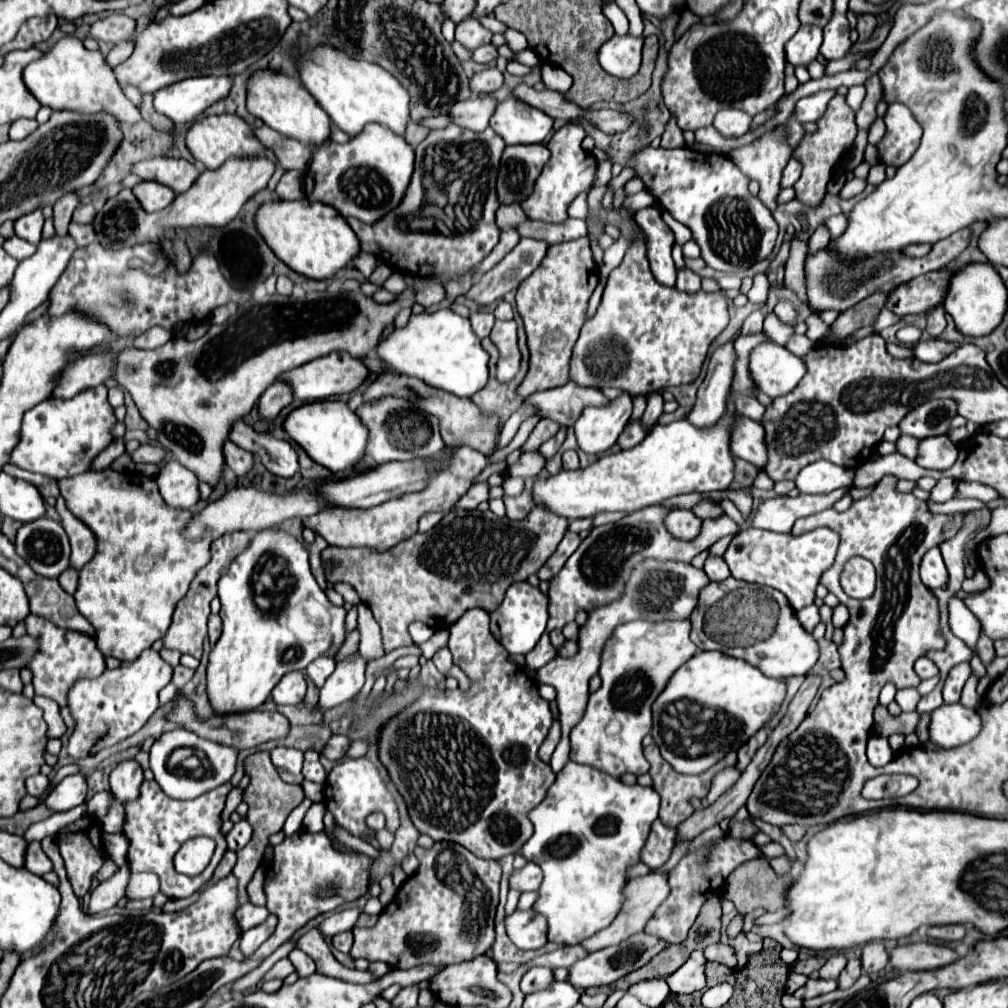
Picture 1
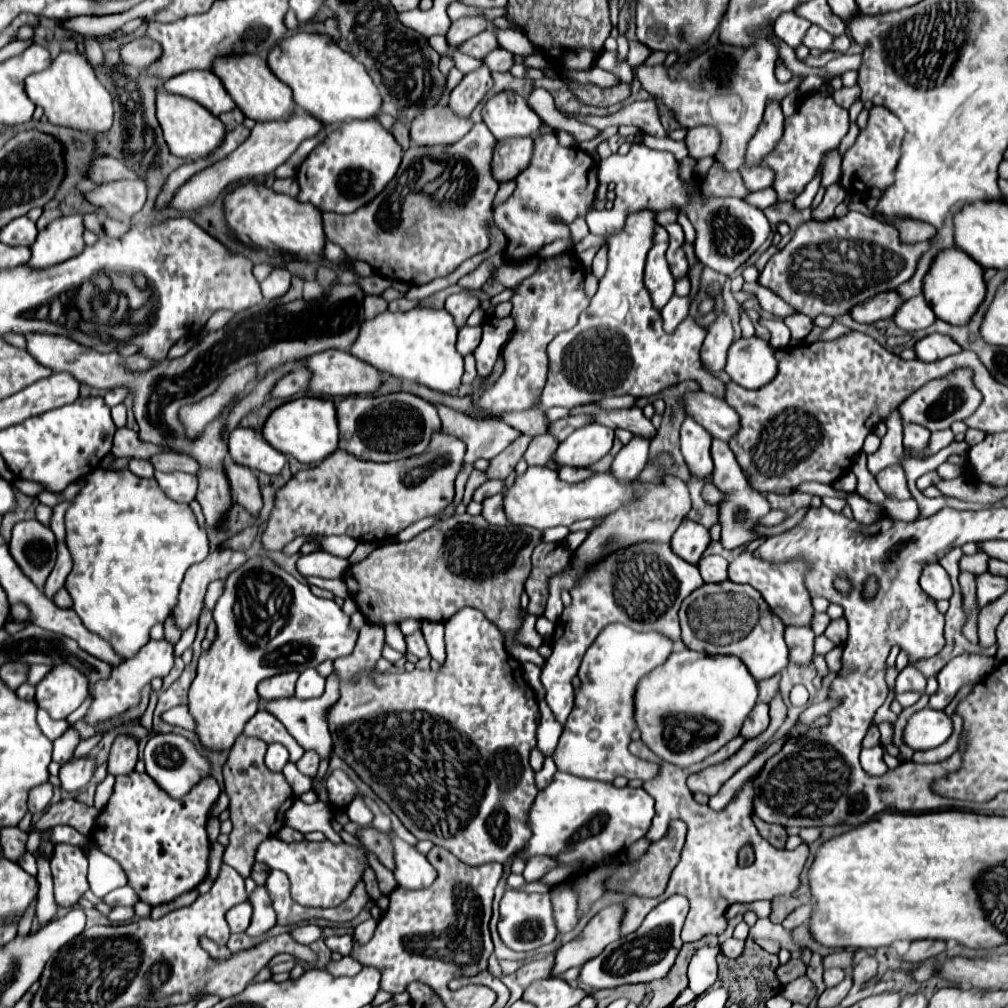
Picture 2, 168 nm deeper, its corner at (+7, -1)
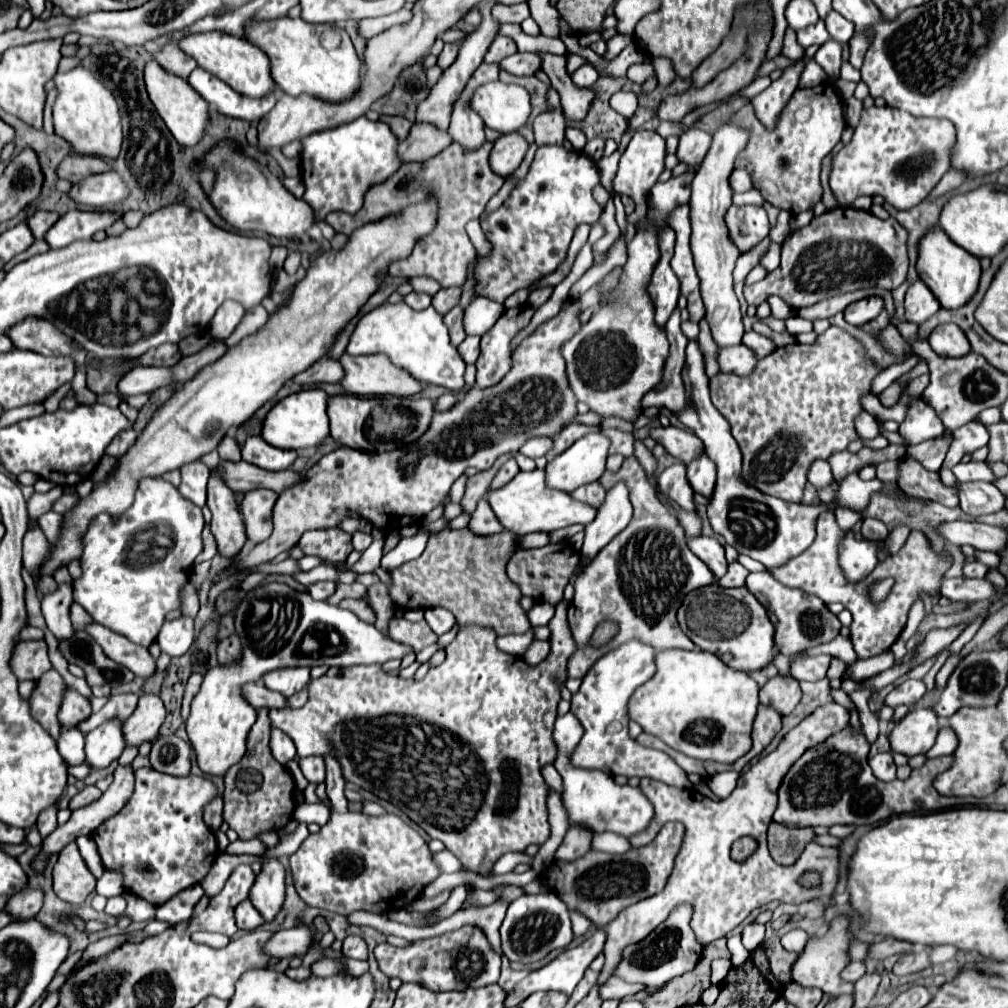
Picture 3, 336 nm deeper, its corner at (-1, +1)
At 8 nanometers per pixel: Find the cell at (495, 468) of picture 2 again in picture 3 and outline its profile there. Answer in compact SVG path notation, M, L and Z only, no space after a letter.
M503 454L501 458L497 458L497 462L495 462L489 470L477 472L475 476L469 478L467 488L465 488L465 496L463 496L463 500L461 500L461 506L463 506L465 512L475 512L477 502L489 492L491 480L495 478L495 474L499 472L499 468L501 468L509 458L513 458L513 454Z

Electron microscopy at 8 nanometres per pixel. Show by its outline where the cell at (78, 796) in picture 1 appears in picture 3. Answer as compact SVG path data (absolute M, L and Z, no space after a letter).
M105 722L85 736L85 762L91 770L103 770L123 752L123 732L119 722Z

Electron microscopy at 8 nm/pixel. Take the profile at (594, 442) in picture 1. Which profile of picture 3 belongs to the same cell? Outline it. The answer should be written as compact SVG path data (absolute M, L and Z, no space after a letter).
M601 430L585 434L565 454L559 454L555 462L547 464L547 486L573 492L583 484L599 480L605 472L609 446L611 440Z

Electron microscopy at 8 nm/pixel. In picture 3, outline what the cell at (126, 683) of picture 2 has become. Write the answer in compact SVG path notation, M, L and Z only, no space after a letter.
M177 618L171 622L165 622L159 636L157 636L157 644L161 648L161 652L169 654L171 658L179 658L183 656L189 646L193 644L193 618Z

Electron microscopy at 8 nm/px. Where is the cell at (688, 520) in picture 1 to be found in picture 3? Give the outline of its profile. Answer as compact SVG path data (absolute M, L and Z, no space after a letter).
M695 536L695 538L687 538L687 546L691 548L691 552L701 558L715 574L715 578L721 578L727 572L727 560L725 560L725 550L723 546L709 536Z

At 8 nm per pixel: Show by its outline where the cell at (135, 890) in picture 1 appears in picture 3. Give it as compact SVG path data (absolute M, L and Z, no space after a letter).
M125 892L119 894L119 896L113 896L107 900L107 906L105 906L105 912L111 914L111 916L119 916L123 914L127 908L127 900L125 900Z

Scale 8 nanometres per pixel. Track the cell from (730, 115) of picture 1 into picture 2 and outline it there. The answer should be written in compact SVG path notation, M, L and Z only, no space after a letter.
M711 126L691 128L691 130L687 130L687 136L685 136L689 156L695 160L701 160L705 156L713 156L719 148L719 140L721 140L719 132Z

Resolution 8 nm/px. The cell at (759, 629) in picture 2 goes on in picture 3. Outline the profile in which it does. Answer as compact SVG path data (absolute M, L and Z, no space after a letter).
M715 584L689 592L679 608L679 624L697 648L713 652L727 666L743 672L763 670L779 656L775 642L775 626L767 616L767 608L745 588L721 588Z

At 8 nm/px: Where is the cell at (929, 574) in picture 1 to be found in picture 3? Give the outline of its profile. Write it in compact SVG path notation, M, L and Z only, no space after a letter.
M949 578L941 584L941 596L953 600L953 602L973 602L981 598L993 600L997 594L995 586L983 580L971 580L971 578Z

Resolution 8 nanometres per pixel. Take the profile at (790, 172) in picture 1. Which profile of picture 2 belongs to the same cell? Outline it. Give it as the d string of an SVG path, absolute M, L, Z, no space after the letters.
M739 168L739 174L743 178L743 184L749 192L755 192L755 190L763 190L763 188L769 188L771 182L773 182L773 172L769 168Z

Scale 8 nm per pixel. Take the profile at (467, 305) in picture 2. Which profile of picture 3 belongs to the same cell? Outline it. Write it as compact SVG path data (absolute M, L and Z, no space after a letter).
M459 304L455 308L451 308L445 314L445 322L447 322L449 334L451 334L451 344L459 346L465 340L465 336L467 336L465 328L463 328L463 308Z

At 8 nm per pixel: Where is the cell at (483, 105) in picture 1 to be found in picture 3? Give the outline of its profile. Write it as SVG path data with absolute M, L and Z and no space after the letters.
M417 122L413 124L409 138L399 144L399 154L403 162L425 162L427 158L433 158L445 150L451 142L453 138L447 130L441 130L427 122Z

